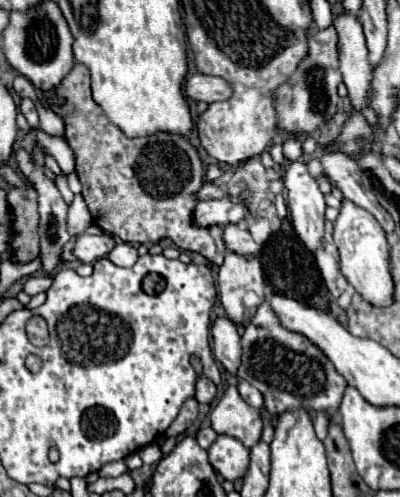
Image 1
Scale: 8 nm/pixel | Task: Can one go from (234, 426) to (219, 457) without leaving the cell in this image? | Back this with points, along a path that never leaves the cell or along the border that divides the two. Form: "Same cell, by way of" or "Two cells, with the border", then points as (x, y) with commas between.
Two cells, with the border (219, 434), (230, 435), (230, 437), (235, 437), (236, 439), (239, 439), (246, 447), (249, 448)

